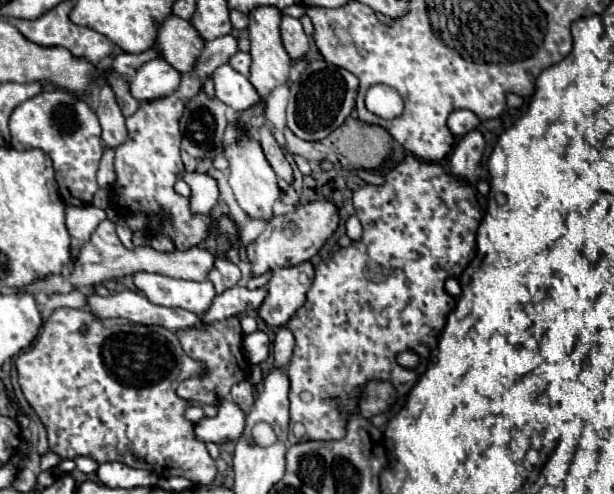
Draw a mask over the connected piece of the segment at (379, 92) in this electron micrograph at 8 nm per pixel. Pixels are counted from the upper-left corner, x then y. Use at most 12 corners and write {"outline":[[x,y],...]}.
{"outline":[[371,86],[367,110],[391,120],[401,115],[401,96],[389,86]]}

